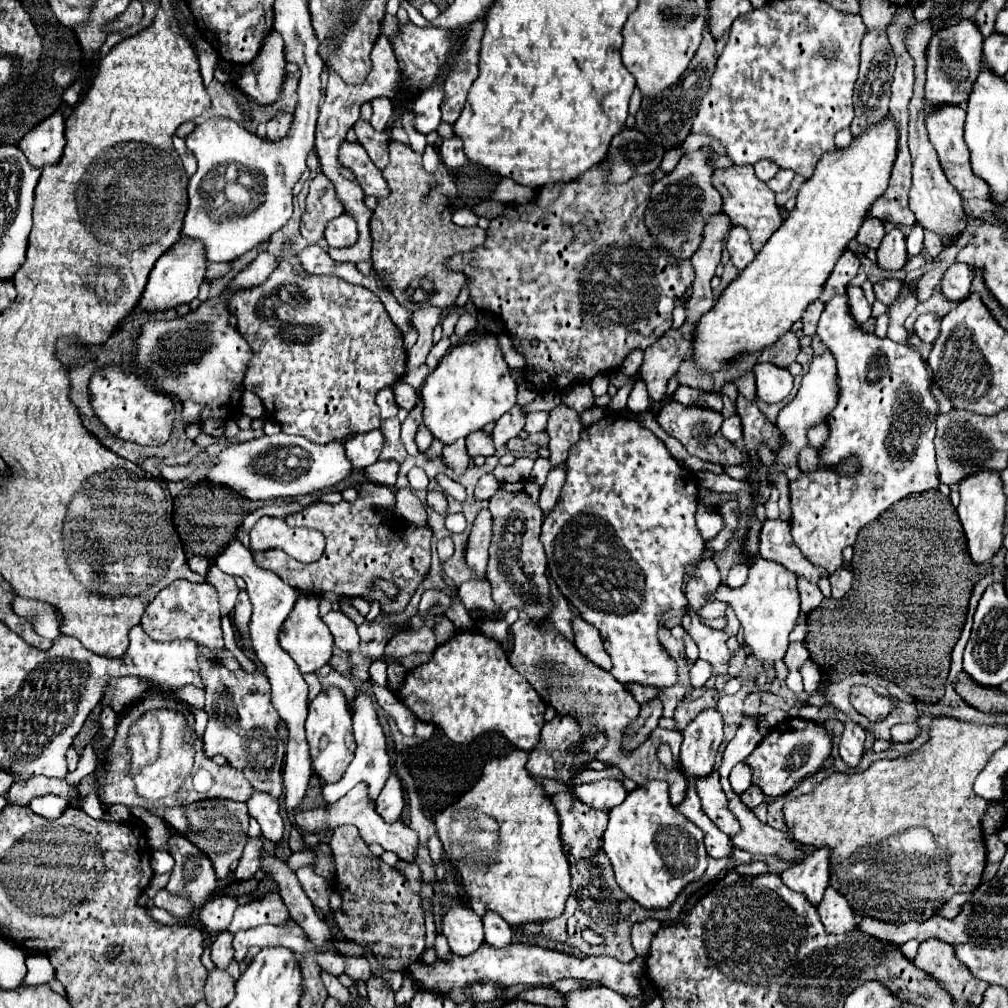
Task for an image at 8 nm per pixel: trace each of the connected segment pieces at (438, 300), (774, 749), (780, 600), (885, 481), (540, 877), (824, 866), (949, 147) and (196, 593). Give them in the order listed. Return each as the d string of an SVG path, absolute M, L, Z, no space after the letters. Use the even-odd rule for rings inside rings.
M391 142L389 150L391 162L383 170L383 178L387 180L391 196L381 202L377 200L377 208L369 220L373 270L407 310L417 310L419 306L445 310L459 296L465 276L445 270L443 262L451 254L481 246L485 242L485 230L479 226L459 228L451 222L453 210L463 208L465 204L457 198L455 176L447 172L447 168L439 166L435 174L427 174L421 166L421 154L399 142Z
M793 718L777 724L763 742L745 758L745 764L751 768L751 784L761 788L765 796L777 798L787 794L795 784L811 776L821 768L821 764L829 758L833 746L831 734L825 730L825 726Z
M755 558L755 562L749 568L749 576L743 586L729 588L719 586L713 594L709 594L709 600L721 600L729 608L733 608L735 616L739 618L743 630L745 630L745 642L753 650L753 656L761 662L777 662L783 660L787 646L789 646L789 632L797 624L799 618L799 592L797 592L797 576L789 572L785 566Z
M845 294L843 296L835 296L827 306L825 306L825 312L821 314L821 320L819 320L819 328L817 328L817 334L819 338L829 346L829 350L835 354L837 358L837 386L839 386L839 396L837 396L837 406L831 410L829 418L827 418L827 426L829 426L829 438L825 442L825 446L819 450L819 466L815 472L801 472L795 480L789 482L789 490L791 490L791 534L793 534L793 540L795 544L801 548L801 552L813 562L813 564L819 564L823 568L827 568L829 574L833 574L841 564L843 564L843 548L845 546L853 546L855 544L855 538L857 538L857 532L867 526L871 520L875 520L883 510L887 510L891 504L903 500L905 496L909 494L915 494L915 492L925 492L925 490L931 490L931 488L937 488L939 486L939 472L937 472L937 464L935 464L935 446L933 446L933 438L935 438L935 416L939 414L939 404L935 400L935 396L931 394L931 388L929 388L929 374L927 374L927 368L925 368L925 362L921 358L921 354L917 350L913 350L911 346L905 346L905 344L897 344L897 342L891 342L889 338L877 338L875 334L865 334L861 328L857 328L849 316L849 308L847 308L847 300L845 300ZM895 410L901 410L901 432L899 432L899 438L891 438L891 424L895 420ZM849 456L857 456L857 472L855 474L841 474L837 472L837 466L843 464L843 460L847 460Z
M515 750L509 756L490 759L483 768L479 782L463 794L459 802L435 816L437 836L443 842L447 858L461 876L471 910L479 918L483 918L485 912L495 912L513 928L527 922L547 922L559 918L571 894L569 860L561 848L557 810L543 794L541 786L529 778L525 770L527 754L529 752Z
M819 848L813 850L805 864L797 864L797 868L787 868L781 874L781 880L785 886L789 886L795 892L801 892L811 906L817 906L823 898L825 888L829 886L829 850Z
M925 104L925 124L927 124L927 132L929 132L929 140L933 144L933 148L937 150L941 168L947 176L947 180L957 188L957 192L969 200L969 198L989 198L989 188L985 188L985 182L977 176L973 176L971 164L969 164L969 148L963 140L963 124L965 124L965 110L957 108L957 106L949 106L949 108L931 108L929 104Z
M175 580L173 584L169 584L169 588L163 588L155 600L149 602L141 618L141 628L147 632L149 638L157 642L187 638L207 646L209 650L223 648L219 602L217 592L211 584L193 584L189 580Z

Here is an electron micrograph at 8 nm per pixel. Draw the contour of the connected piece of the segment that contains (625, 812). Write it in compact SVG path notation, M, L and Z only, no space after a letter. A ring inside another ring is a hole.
M651 780L645 784L645 788L637 788L629 792L621 806L611 808L609 824L603 836L603 850L607 858L611 860L619 888L631 900L641 904L641 908L645 910L667 910L675 902L675 898L681 894L681 890L687 884L701 880L707 870L707 852L703 846L703 832L691 820L679 814L675 806L671 806L667 782L661 782L661 780Z

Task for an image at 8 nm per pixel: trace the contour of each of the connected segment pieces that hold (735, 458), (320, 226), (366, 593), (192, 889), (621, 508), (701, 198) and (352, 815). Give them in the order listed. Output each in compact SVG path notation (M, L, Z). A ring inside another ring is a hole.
M667 400L661 410L659 410L659 416L657 416L657 422L659 426L673 438L677 438L685 450L693 456L699 456L703 460L709 460L709 462L715 462L715 464L741 464L745 460L745 456L729 442L721 436L721 422L723 422L723 416L719 412L713 412L713 410L707 410L707 408L681 408L675 400Z
M319 174L311 180L305 212L301 216L301 236L309 242L317 242L323 238L323 232L329 220L341 216L345 212L343 204L337 200L333 182Z
M371 484L371 504L367 500L369 492L359 492L355 502L341 500L339 504L309 504L303 512L287 516L285 522L289 526L307 526L317 528L325 534L327 546L323 556L313 564L301 564L283 550L269 550L255 554L255 564L275 572L283 582L301 590L307 596L321 596L325 592L333 592L339 596L355 596L363 598L369 604L379 602L383 614L399 614L407 608L413 592L425 580L431 566L431 526L415 526L399 516L381 514L383 508L395 508L395 492L385 488L385 502L381 504L381 488L375 492L375 484ZM385 578L399 586L397 600L385 598L381 590L375 588L375 580Z
M171 834L167 852L175 858L167 890L175 896L189 898L195 908L203 908L217 888L215 870L205 854L201 854L181 834Z
M607 414L603 416L599 422L591 424L589 428L585 428L581 432L581 438L573 444L573 448L569 448L569 458L567 458L567 478L561 490L561 496L557 500L559 504L555 506L555 510L549 514L549 518L545 518L543 528L541 528L541 542L545 546L545 554L549 560L549 572L551 578L555 580L555 584L559 586L561 594L569 600L569 604L573 604L579 612L579 616L595 626L601 634L603 640L603 648L607 650L607 654L613 660L613 668L611 674L615 676L615 680L623 686L627 684L641 684L641 686L653 686L653 688L667 688L679 682L677 678L677 664L675 660L661 648L659 640L657 640L657 630L659 630L659 620L665 614L665 610L679 610L687 606L687 598L683 594L683 578L685 578L685 570L687 566L697 564L697 560L703 558L703 538L697 532L695 526L695 510L697 510L697 482L691 476L691 470L687 470L681 462L677 462L671 452L667 450L667 446L651 432L647 430L643 424L621 416L621 414Z
M699 148L695 152L687 152L679 160L677 168L657 180L651 188L651 202L645 212L647 228L655 238L655 244L665 246L665 250L671 252L677 260L687 260L697 252L705 216L713 216L713 212L721 210L721 196L711 182L713 172L715 168L711 156L705 152L705 148Z
M359 784L357 788L353 788L349 792L349 796L341 798L337 804L331 804L327 808L317 808L317 810L309 810L309 812L297 812L295 814L295 822L303 832L323 832L323 830L333 830L341 824L353 824L359 828L361 838L367 844L377 842L383 850L395 852L399 856L399 860L403 862L415 862L417 856L417 846L419 846L419 838L417 832L411 830L409 826L405 826L403 822L397 824L385 824L385 820L381 820L381 816L377 816L375 806L369 804L365 800L365 784Z

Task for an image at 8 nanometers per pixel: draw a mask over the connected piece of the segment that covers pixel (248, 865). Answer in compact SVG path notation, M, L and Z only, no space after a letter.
M249 838L245 852L235 868L235 880L249 880L253 878L253 874L259 870L261 864L261 848L263 848L263 840L261 838Z

